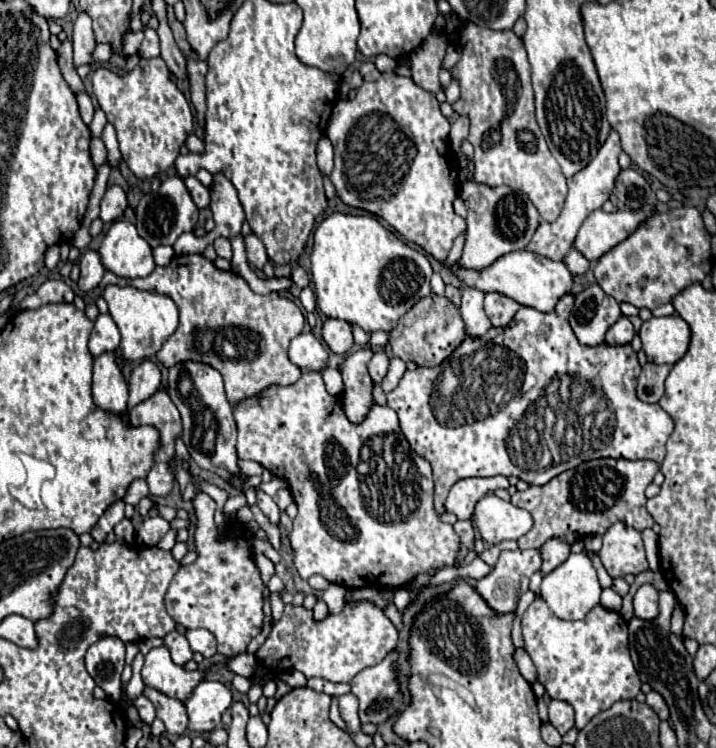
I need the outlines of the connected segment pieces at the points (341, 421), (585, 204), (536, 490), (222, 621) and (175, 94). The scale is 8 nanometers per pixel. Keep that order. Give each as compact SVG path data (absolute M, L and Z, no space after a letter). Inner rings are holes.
M303 372L303 376L293 384L293 386L271 386L269 390L263 390L257 396L245 398L233 406L235 410L235 422L237 422L237 456L241 460L255 460L275 476L281 476L289 482L289 490L297 502L299 514L293 520L293 532L289 536L291 548L295 552L295 568L303 580L307 580L313 574L321 574L325 580L333 584L341 584L345 588L375 588L375 590L395 590L401 586L411 584L421 572L431 572L431 570L441 570L447 566L453 566L459 560L459 548L461 540L459 534L453 530L451 524L441 522L439 514L433 508L433 478L431 478L431 464L415 454L403 436L399 428L397 414L389 406L373 406L373 414L361 422L361 426L349 426L345 418L341 418L341 406L337 406L337 396L329 396L323 384L321 374L317 372ZM393 466L399 466L399 474L393 476Z
M611 130L611 134L607 136L605 144L599 148L599 154L581 170L577 172L575 176L571 176L567 180L569 184L569 194L567 194L567 200L565 200L565 206L563 206L563 212L561 216L547 224L547 222L541 222L541 226L537 228L537 232L533 234L533 240L529 242L527 250L535 252L535 254L541 254L545 258L551 258L551 260L563 260L563 256L571 250L573 246L573 240L575 240L575 234L581 226L581 222L597 208L603 206L605 200L609 200L611 196L611 190L615 186L615 178L617 174L621 172L619 164L617 164L617 158L621 154L621 140L619 140L619 134L615 130Z
M599 458L591 462L583 462L573 470L561 472L553 480L549 480L543 486L529 486L525 492L517 492L511 496L511 504L527 510L535 524L533 528L519 540L519 548L541 548L549 538L563 538L565 542L573 544L577 540L585 540L591 534L605 534L605 530L615 522L625 522L627 526L635 530L653 528L655 520L645 508L645 488L653 482L653 476L657 474L659 464L653 460L615 460L615 458Z
M197 494L197 498L193 500L195 512L197 512L197 532L195 532L195 544L197 544L197 552L199 558L189 564L189 566L181 566L181 570L175 574L167 594L165 594L165 606L169 616L185 626L185 628L205 628L209 630L215 638L217 638L217 650L223 656L229 654L239 654L241 650L247 648L247 644L259 634L261 624L263 624L263 580L259 576L259 570L253 562L251 550L249 550L249 532L241 532L239 536L235 534L235 530L231 530L227 534L225 540L217 540L217 526L213 522L213 514L215 514L215 500L209 498L207 494Z
M141 58L139 64L123 76L117 76L107 68L97 68L93 74L93 90L101 110L107 114L107 120L117 130L117 140L119 140L123 160L127 162L127 166L137 178L153 178L173 166L179 154L179 148L185 144L187 136L193 132L193 114L183 92L175 86L175 82L171 82L171 72L163 58L149 58L149 60Z

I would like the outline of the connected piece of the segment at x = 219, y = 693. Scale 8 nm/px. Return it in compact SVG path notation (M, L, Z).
M201 682L185 702L189 714L189 730L211 732L221 726L221 714L231 708L233 696L223 682Z

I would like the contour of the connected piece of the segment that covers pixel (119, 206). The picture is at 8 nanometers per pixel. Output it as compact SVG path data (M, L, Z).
M109 186L103 200L101 200L101 220L103 222L115 222L123 216L127 208L127 194L121 186Z

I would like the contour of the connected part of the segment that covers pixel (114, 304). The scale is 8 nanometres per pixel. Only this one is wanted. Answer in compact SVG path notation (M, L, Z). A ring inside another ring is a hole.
M109 284L103 290L103 298L107 300L109 314L113 316L115 324L119 326L119 332L121 332L121 346L119 346L121 354L127 360L131 360L131 362L153 358L161 346L163 346L163 342L179 326L179 308L165 294L145 292L145 290L137 290L133 286Z

